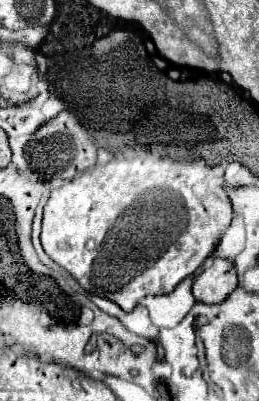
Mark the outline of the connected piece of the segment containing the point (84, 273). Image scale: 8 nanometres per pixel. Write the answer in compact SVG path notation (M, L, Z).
M112 158L106 164L98 164L92 170L72 178L70 182L66 182L62 188L56 188L46 206L44 206L44 220L42 220L42 248L44 252L56 262L60 264L64 270L68 270L78 282L80 286L96 296L104 296L112 302L116 302L122 310L130 312L144 296L148 294L168 294L176 288L176 284L180 284L186 276L194 274L200 264L214 252L214 248L218 246L224 230L230 224L232 218L232 206L230 206L230 198L224 192L224 168L222 166L208 166L204 160L170 160L170 158Z

